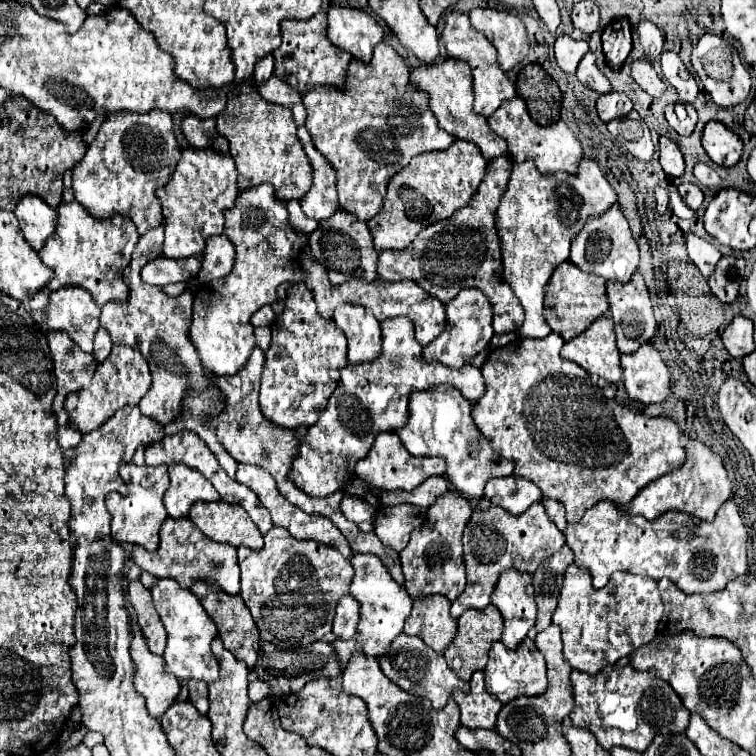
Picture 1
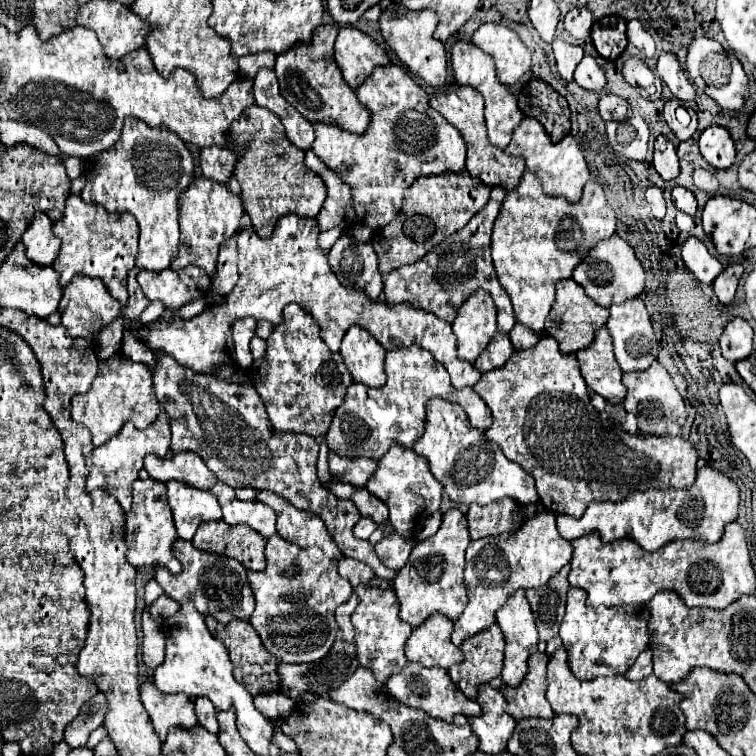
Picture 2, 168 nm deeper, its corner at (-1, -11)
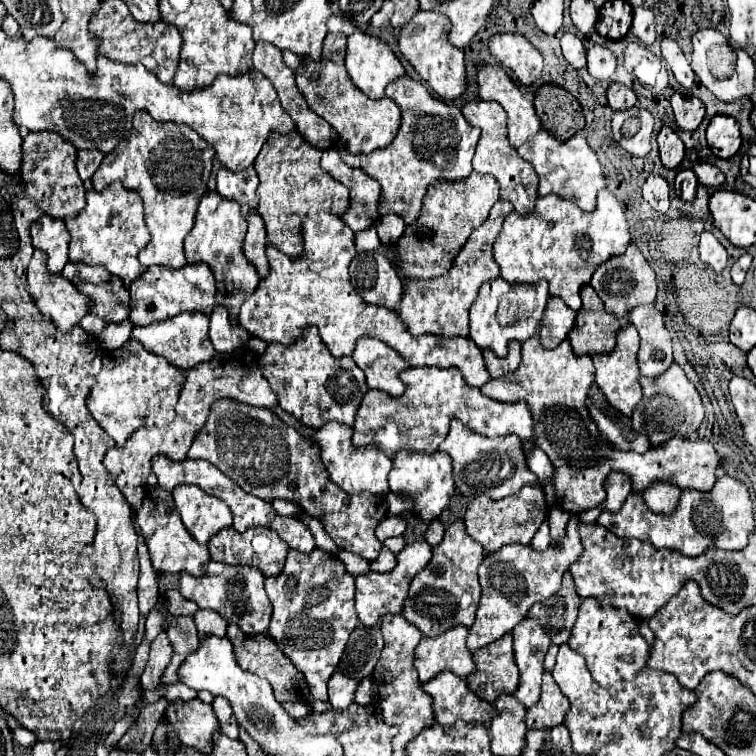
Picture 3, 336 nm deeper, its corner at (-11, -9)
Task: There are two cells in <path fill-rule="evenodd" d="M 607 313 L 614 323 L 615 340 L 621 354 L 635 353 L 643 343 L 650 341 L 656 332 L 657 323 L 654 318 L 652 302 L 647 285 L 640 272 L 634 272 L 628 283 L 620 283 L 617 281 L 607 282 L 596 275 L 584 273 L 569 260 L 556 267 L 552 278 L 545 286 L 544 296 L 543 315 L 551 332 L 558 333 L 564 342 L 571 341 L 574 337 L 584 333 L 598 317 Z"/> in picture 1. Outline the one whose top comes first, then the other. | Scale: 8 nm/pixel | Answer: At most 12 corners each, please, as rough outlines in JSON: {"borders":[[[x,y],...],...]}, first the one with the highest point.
{"borders":[[[569,260],[545,286],[543,315],[568,342],[607,314],[605,279]],[[640,272],[607,282],[609,316],[621,354],[656,332]]]}

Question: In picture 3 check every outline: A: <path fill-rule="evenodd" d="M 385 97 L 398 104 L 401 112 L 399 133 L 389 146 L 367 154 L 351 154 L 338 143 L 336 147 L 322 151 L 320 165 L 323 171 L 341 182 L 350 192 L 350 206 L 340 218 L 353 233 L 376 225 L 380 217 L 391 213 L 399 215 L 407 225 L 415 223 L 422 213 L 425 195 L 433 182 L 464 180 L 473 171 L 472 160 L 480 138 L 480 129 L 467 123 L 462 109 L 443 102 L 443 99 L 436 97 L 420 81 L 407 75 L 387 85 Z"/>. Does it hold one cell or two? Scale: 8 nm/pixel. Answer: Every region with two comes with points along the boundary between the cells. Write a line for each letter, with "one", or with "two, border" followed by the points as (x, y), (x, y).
A: two, border (337, 146), (340, 157), (346, 163), (362, 169), (380, 186), (377, 207), (380, 216)

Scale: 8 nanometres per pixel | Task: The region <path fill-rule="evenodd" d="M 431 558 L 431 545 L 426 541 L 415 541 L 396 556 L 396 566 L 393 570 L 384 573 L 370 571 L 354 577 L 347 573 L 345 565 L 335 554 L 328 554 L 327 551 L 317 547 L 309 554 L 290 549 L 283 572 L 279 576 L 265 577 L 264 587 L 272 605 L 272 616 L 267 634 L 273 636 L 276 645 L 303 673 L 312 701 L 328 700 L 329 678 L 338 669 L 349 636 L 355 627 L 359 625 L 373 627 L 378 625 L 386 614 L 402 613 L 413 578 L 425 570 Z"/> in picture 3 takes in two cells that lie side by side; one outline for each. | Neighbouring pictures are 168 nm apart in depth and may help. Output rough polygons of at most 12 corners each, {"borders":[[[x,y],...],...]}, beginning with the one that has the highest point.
{"borders":[[[415,541],[384,573],[357,576],[359,625],[402,613],[413,578],[425,570],[431,545]],[[290,549],[265,577],[269,635],[328,700],[355,627],[356,577]]]}

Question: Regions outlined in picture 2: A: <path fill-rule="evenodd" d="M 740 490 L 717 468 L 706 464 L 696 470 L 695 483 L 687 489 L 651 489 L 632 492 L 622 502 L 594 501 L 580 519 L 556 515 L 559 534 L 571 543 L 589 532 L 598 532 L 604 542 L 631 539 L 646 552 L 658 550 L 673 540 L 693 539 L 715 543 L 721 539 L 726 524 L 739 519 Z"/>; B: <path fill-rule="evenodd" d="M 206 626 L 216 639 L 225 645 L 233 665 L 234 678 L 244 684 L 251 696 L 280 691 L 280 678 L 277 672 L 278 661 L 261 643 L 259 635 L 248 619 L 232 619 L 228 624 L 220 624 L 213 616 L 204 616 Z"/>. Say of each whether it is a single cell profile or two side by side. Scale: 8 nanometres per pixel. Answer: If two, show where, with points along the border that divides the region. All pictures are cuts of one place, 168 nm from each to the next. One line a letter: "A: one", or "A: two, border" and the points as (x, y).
A: one
B: one

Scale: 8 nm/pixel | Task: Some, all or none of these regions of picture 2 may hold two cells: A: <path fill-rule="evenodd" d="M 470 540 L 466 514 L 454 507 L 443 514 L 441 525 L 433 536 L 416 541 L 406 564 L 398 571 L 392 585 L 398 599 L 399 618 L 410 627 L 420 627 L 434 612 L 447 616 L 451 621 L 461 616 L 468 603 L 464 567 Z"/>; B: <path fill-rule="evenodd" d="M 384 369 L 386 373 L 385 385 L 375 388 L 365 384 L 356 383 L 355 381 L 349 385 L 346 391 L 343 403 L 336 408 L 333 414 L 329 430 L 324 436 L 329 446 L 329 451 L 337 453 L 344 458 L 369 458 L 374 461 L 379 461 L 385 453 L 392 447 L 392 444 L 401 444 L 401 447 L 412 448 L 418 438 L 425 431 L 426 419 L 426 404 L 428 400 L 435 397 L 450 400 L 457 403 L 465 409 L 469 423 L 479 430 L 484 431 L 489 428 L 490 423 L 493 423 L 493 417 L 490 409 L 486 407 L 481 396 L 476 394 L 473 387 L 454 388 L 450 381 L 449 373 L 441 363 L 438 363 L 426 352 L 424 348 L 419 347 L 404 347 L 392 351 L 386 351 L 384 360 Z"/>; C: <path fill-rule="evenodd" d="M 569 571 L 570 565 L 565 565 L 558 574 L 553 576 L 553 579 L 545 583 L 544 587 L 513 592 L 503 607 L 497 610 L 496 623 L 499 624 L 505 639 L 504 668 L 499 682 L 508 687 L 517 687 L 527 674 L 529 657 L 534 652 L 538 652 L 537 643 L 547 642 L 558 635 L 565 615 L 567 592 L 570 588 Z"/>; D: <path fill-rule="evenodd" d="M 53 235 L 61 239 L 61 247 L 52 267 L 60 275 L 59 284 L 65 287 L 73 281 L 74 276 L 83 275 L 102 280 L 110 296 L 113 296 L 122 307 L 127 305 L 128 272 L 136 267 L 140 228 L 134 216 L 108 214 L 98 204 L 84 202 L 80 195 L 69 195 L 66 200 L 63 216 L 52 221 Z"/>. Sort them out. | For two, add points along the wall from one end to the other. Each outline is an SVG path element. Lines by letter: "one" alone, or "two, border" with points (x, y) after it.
A: one
B: one
C: two, border (526, 591), (525, 599), (532, 612), (537, 637), (540, 640)
D: one

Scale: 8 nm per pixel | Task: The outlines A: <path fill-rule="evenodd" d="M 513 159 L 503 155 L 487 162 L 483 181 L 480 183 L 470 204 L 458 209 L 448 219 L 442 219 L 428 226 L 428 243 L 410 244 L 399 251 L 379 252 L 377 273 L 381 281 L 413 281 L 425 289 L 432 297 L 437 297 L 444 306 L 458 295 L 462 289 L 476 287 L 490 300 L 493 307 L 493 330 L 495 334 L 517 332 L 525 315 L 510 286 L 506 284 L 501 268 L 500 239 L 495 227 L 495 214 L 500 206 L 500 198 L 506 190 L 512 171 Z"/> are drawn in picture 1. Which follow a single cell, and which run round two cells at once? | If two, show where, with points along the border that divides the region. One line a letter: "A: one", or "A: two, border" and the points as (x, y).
A: one

